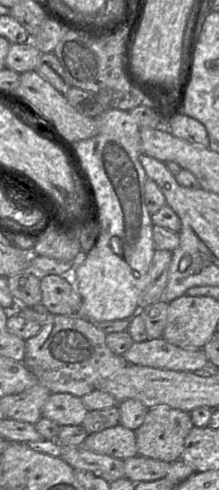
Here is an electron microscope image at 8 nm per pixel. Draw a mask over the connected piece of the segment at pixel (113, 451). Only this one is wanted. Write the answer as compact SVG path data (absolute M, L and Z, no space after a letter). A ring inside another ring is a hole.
M121 424L89 434L82 447L122 460L138 455L135 431Z

